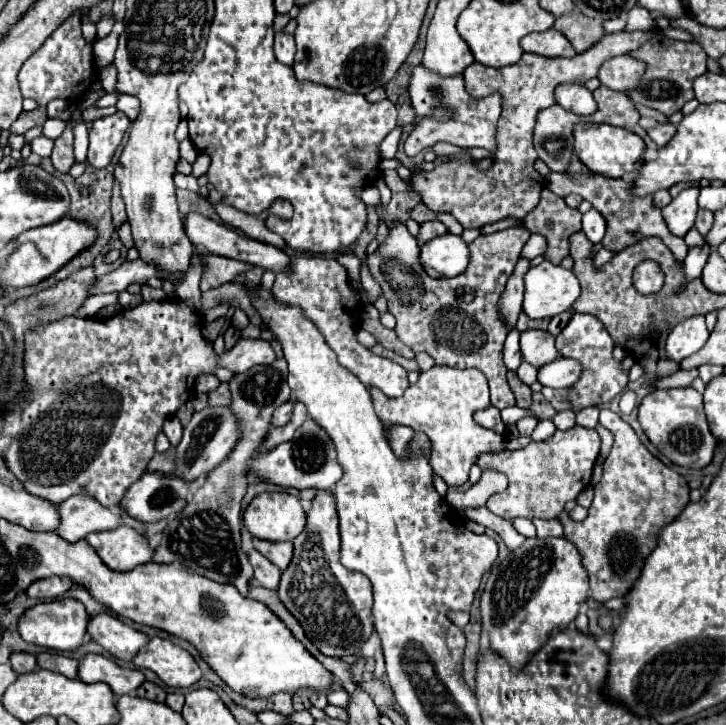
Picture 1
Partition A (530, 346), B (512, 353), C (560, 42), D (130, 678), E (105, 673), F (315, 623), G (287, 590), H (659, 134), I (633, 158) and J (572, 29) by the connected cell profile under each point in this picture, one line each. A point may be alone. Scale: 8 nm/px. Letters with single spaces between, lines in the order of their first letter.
A
B
C
D E
F G
H
I
J

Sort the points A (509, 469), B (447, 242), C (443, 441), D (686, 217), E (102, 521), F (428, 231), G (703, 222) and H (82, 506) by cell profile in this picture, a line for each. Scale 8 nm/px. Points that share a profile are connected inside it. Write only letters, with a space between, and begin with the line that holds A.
A
B
C
D
E H
F
G

